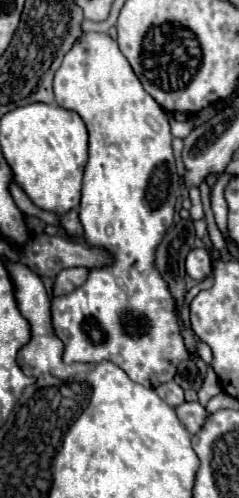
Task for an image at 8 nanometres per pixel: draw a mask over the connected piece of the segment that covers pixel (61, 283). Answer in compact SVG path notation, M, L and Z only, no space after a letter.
M72 267L72 269L64 269L58 273L56 277L56 285L54 285L54 295L62 295L62 293L70 293L74 291L78 285L82 285L88 277L88 269L86 267Z

